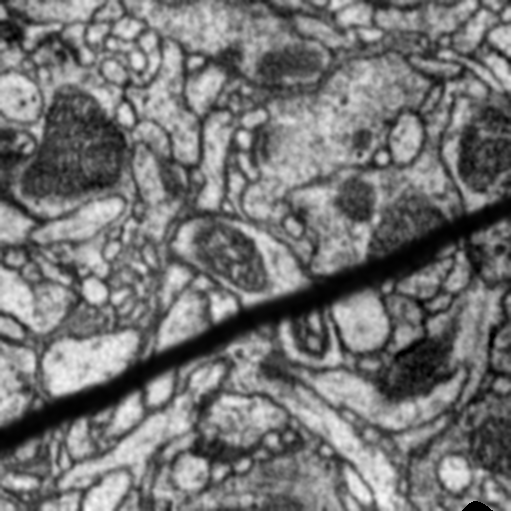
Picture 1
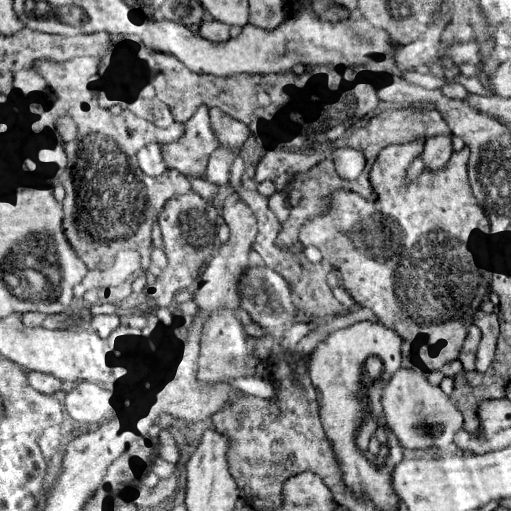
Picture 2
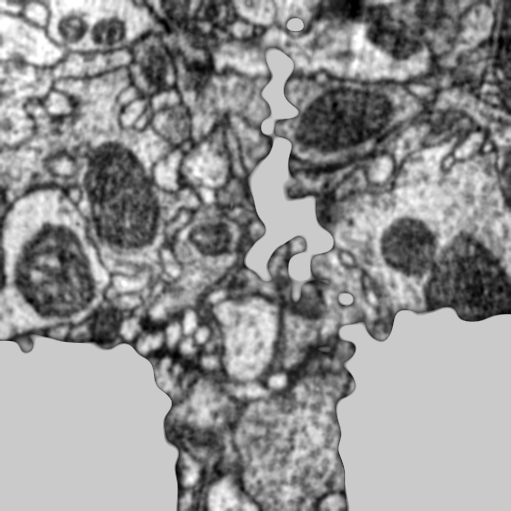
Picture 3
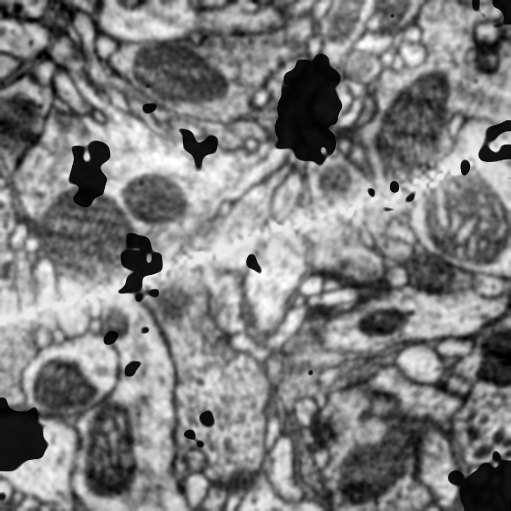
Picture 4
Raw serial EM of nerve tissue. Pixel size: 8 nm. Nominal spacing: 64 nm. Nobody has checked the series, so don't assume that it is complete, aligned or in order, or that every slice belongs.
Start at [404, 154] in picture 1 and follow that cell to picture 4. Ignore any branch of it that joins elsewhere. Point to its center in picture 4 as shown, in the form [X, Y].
[63, 85]

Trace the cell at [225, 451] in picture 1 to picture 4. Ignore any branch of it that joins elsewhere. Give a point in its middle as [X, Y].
[195, 460]

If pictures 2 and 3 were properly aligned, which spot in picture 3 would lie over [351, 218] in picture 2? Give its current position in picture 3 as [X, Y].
[383, 228]

